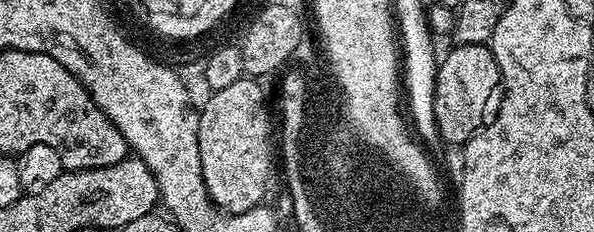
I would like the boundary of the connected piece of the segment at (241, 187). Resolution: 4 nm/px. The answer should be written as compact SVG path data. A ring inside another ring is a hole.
M242 78L231 82L223 90L212 93L209 101L199 108L199 158L203 166L203 180L209 197L223 212L246 212L258 207L270 191L270 169L267 167L265 144L265 108L259 98L266 89L256 79Z

